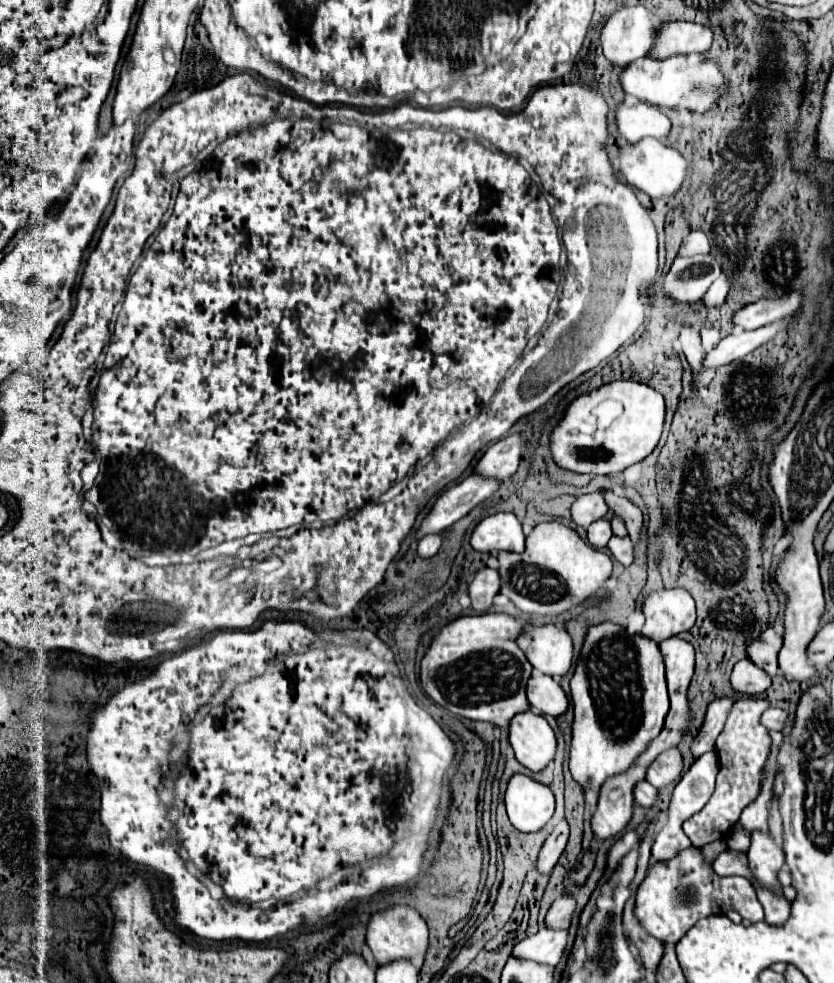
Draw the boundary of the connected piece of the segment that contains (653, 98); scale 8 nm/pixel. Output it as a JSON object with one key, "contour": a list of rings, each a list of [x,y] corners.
{"contour":[[[672,56],[666,60],[652,60],[652,58],[638,58],[628,64],[620,74],[622,90],[638,100],[664,106],[664,108],[686,108],[694,112],[710,110],[718,96],[724,92],[724,78],[714,62],[694,60],[690,62],[686,56]]]}

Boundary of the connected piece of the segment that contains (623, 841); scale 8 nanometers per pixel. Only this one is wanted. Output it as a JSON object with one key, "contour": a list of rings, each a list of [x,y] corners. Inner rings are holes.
{"contour":[[[634,830],[624,832],[624,836],[622,836],[620,840],[616,840],[616,842],[610,846],[606,866],[616,866],[622,856],[626,856],[634,846],[638,846],[640,838],[642,838],[642,834],[638,834],[638,832],[634,832]]]}

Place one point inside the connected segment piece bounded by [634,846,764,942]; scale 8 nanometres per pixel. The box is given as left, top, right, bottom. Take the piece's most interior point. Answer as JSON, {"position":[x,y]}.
{"position":[675,894]}

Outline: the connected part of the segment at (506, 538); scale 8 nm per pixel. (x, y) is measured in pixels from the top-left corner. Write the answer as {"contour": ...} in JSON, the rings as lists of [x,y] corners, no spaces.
{"contour":[[[498,512],[476,524],[470,544],[474,550],[488,554],[496,554],[500,550],[522,552],[524,538],[522,524],[516,516],[512,512]]]}

